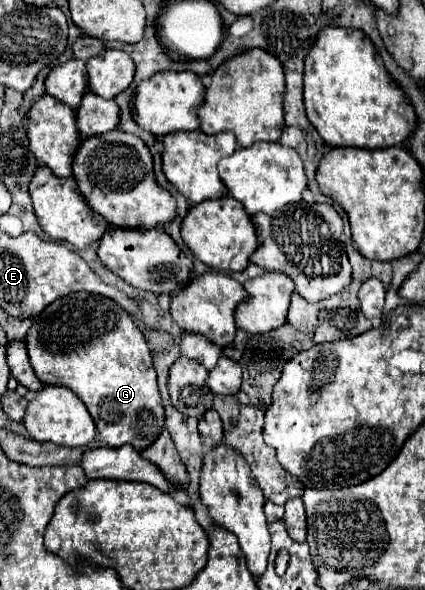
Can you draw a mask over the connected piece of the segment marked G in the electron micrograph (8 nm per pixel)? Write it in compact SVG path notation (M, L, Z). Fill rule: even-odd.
M73 292L55 300L33 320L25 342L37 378L47 386L65 386L73 390L93 416L95 426L99 428L97 434L105 446L119 448L123 444L131 444L137 452L141 452L159 438L165 424L165 408L157 390L151 350L133 318L111 298L89 292Z

